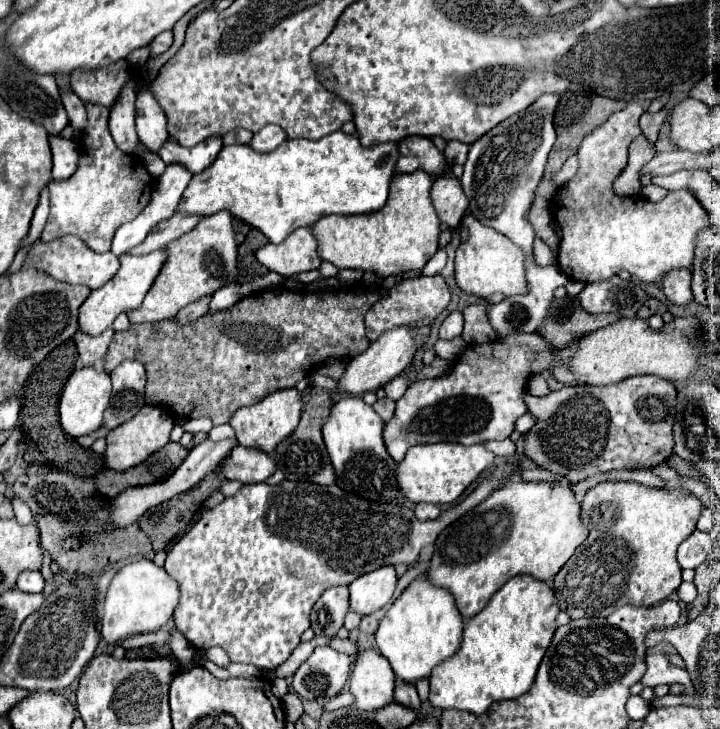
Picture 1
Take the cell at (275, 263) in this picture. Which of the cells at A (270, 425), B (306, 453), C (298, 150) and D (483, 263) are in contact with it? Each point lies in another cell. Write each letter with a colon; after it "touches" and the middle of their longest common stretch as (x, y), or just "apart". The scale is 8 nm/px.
A: apart
B: apart
C: touches (289, 234)
D: apart

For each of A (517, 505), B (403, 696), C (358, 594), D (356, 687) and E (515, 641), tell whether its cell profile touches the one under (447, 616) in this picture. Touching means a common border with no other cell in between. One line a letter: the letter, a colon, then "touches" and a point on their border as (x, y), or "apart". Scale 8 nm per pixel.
A: touches (448, 590)
B: touches (406, 681)
C: touches (392, 600)
D: touches (389, 664)
E: touches (454, 653)

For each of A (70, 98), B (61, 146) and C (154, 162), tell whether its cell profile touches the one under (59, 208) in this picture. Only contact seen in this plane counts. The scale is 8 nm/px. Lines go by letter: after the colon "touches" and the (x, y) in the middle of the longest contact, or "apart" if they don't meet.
A: touches (86, 121)
B: touches (77, 164)
C: touches (147, 168)

